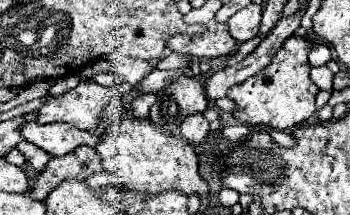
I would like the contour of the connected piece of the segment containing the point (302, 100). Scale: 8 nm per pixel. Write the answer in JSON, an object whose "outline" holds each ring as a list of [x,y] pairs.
{"outline":[[[289,36],[281,50],[275,54],[273,62],[259,74],[247,78],[239,86],[229,88],[227,96],[241,108],[235,116],[249,126],[269,126],[273,130],[289,130],[311,116],[315,116],[315,96],[319,88],[309,78],[311,66],[307,64],[307,54],[313,50],[315,42],[303,36]]]}

